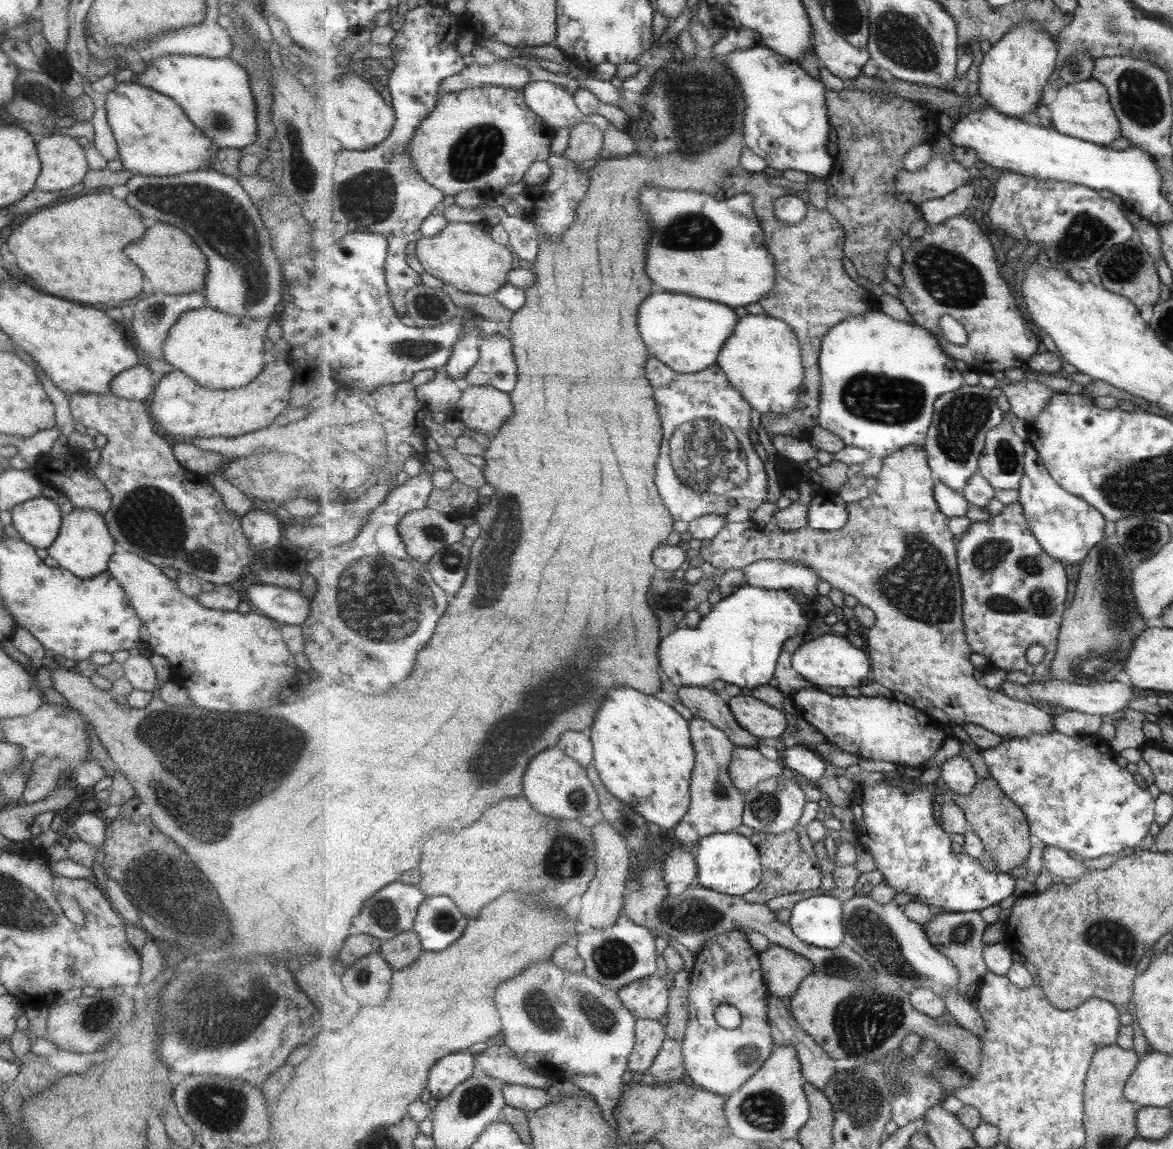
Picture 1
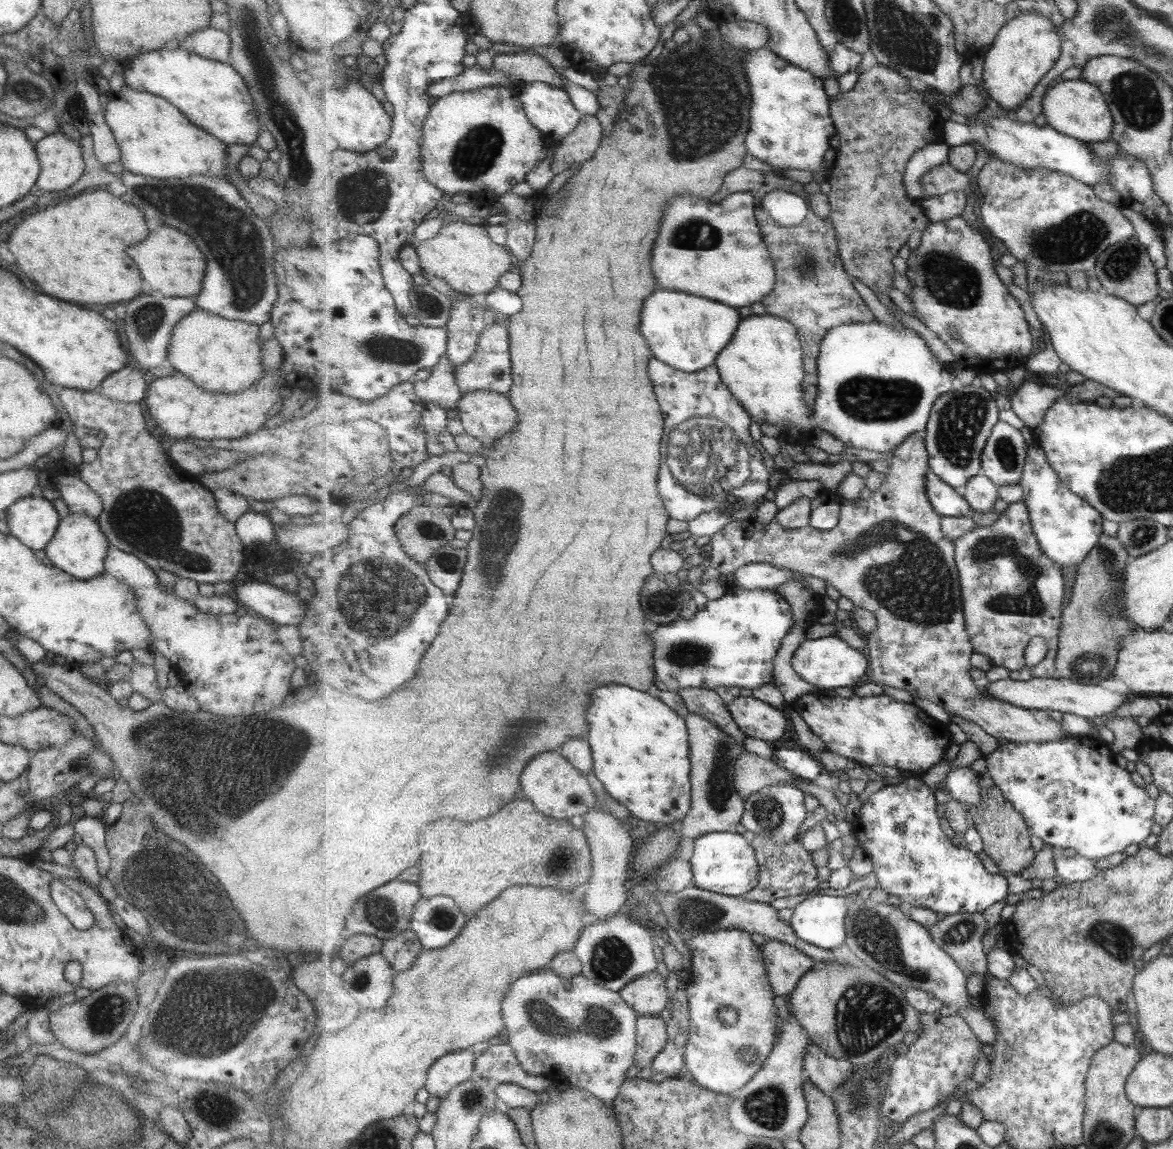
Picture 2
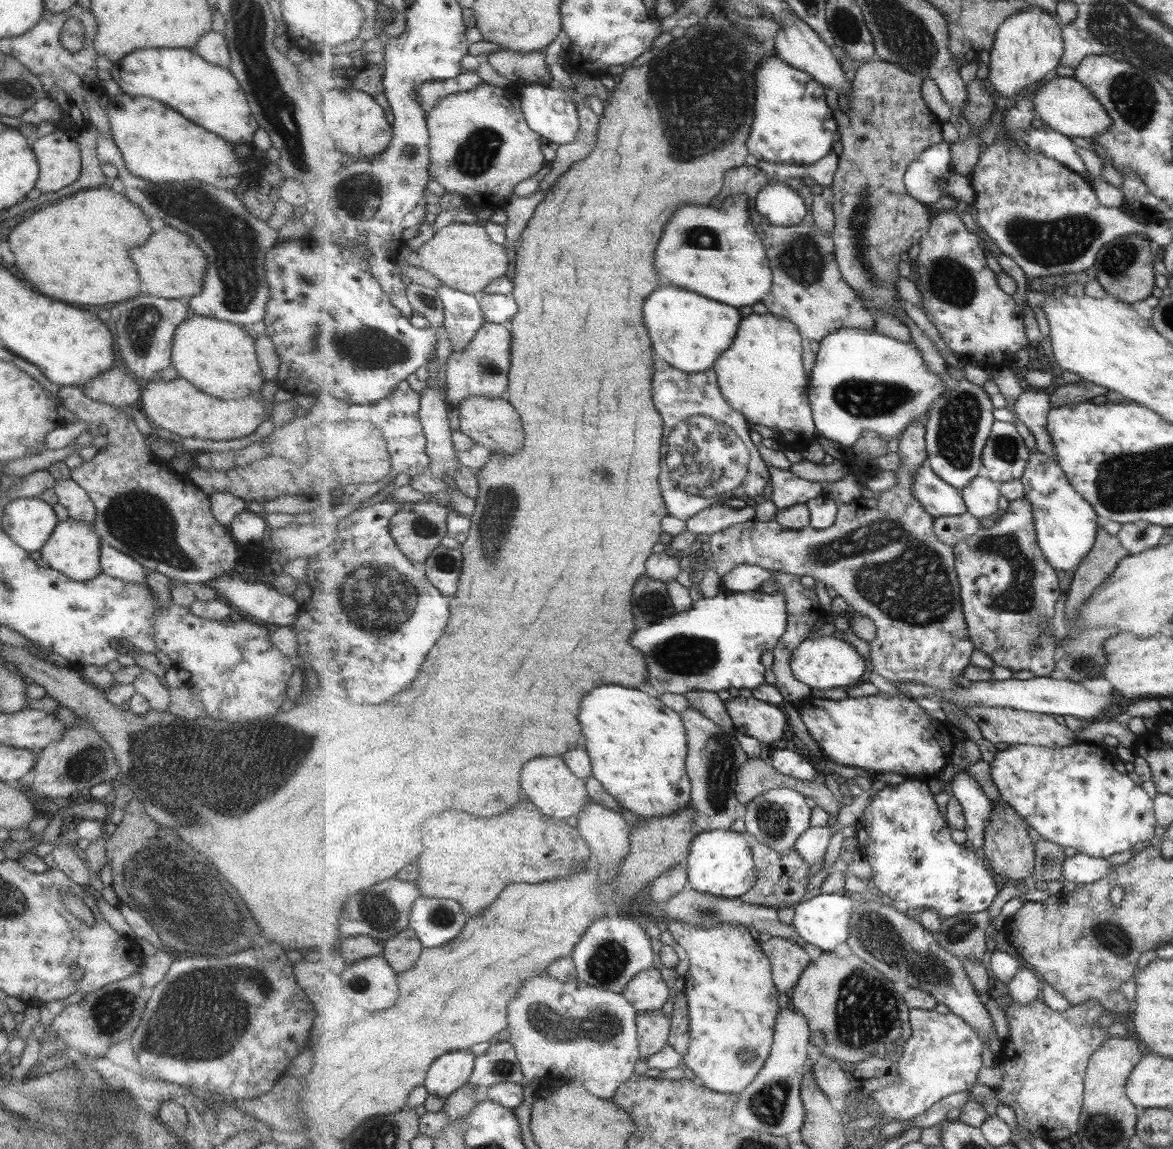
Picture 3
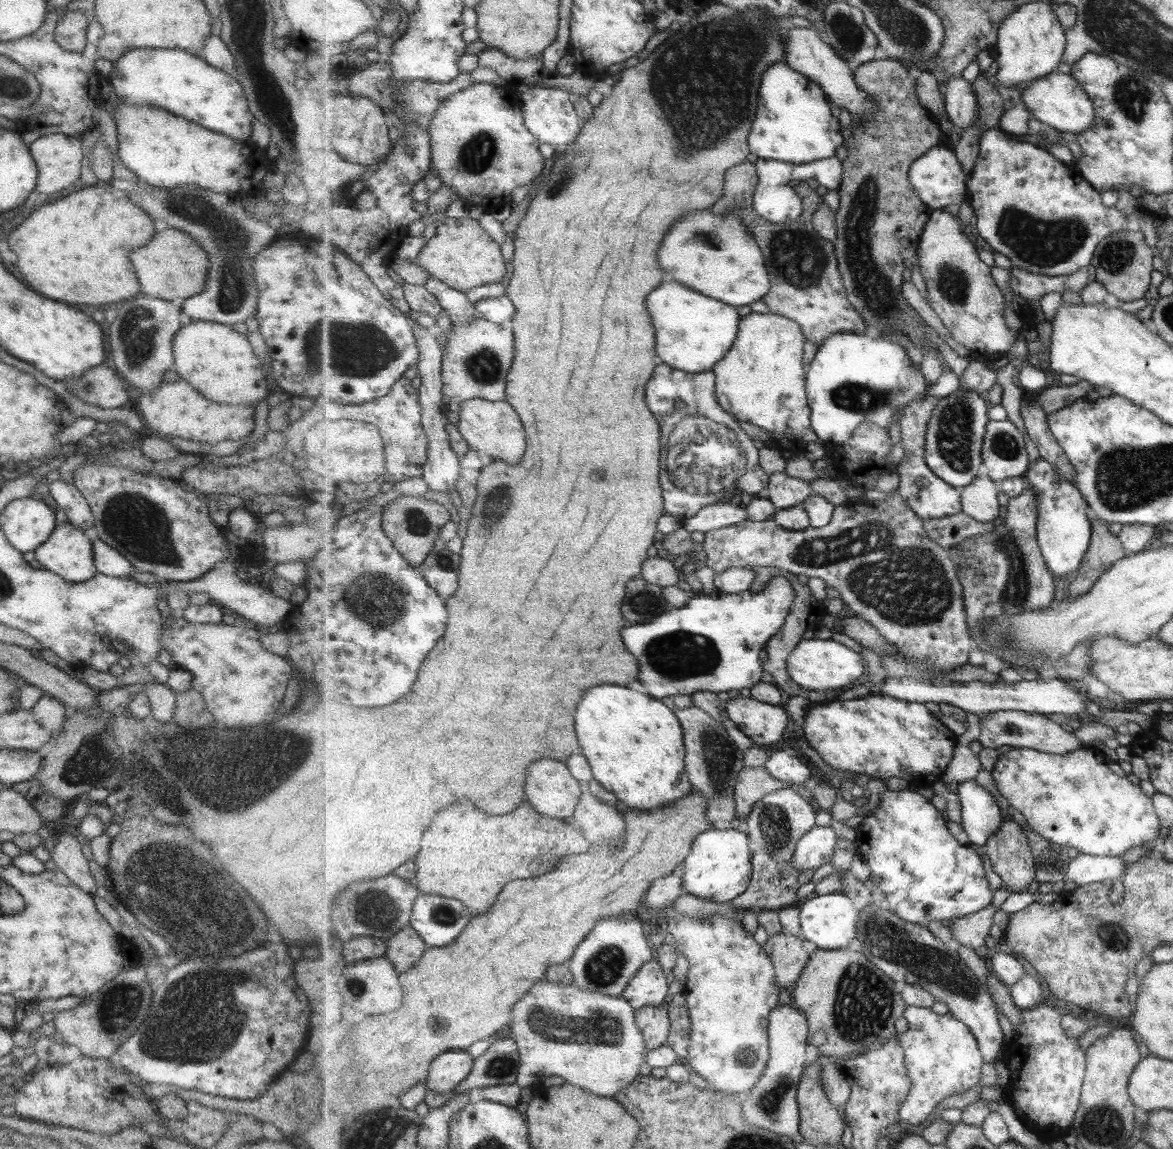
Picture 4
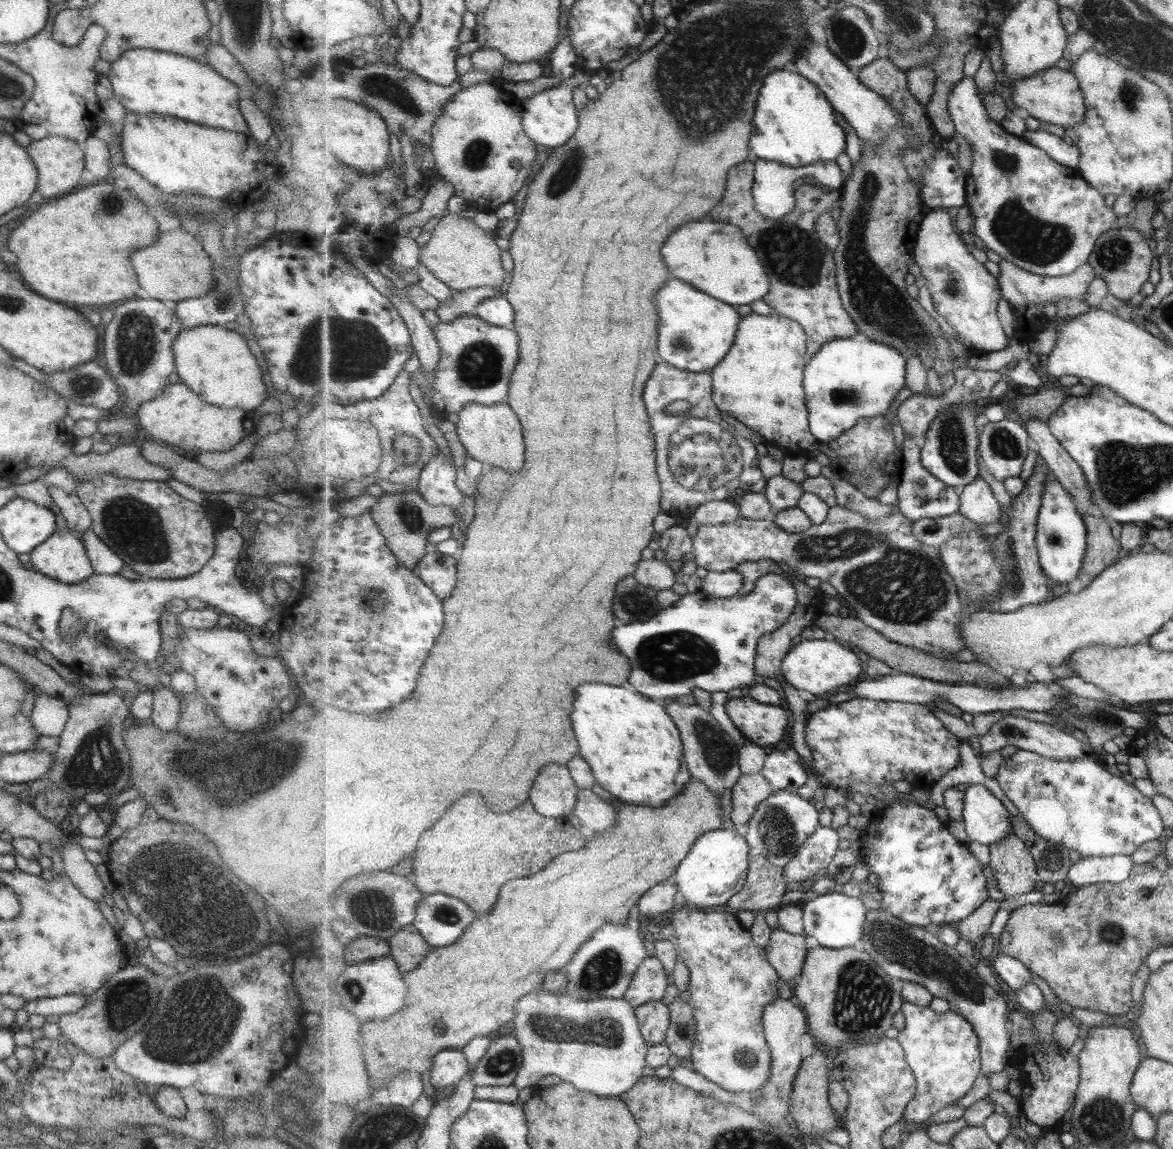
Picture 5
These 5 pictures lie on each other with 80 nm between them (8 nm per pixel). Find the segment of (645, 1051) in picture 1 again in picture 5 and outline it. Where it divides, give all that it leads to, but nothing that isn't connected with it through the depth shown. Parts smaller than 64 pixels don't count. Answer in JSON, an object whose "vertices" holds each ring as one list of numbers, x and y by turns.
{"vertices":[[649,1002,636,1008,640,1029,645,1040,652,1047,666,1040,671,1024,671,1010,665,1002]]}

